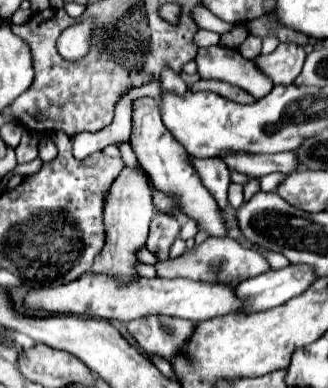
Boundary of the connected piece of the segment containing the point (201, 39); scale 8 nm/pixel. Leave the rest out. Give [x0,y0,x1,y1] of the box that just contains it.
[193,30,219,48]

